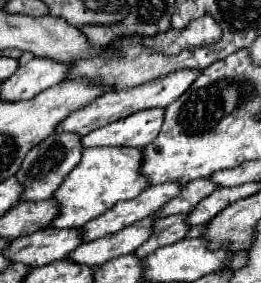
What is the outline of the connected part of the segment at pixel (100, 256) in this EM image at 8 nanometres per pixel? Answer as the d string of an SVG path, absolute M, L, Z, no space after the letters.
M146 217L142 221L136 221L130 227L124 227L122 231L104 235L90 243L82 243L82 247L78 247L78 251L74 251L74 255L68 255L66 259L78 265L98 267L114 257L132 253L152 235L152 223L154 219Z

